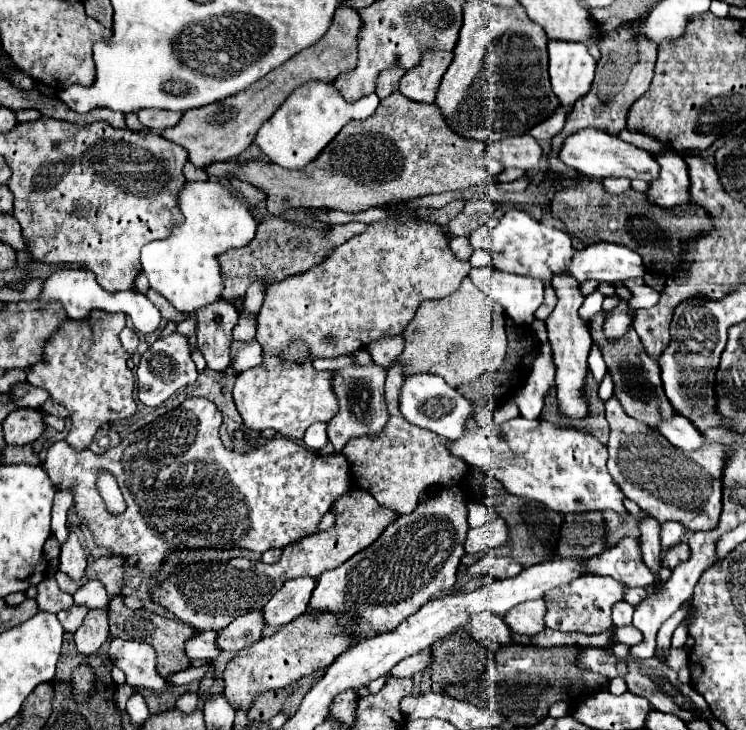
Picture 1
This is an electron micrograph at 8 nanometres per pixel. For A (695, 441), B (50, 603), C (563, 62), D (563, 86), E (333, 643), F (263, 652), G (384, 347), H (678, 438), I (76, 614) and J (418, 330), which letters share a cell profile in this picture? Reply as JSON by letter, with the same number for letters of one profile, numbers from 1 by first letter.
{"A":1,"B":2,"C":3,"D":3,"E":4,"F":4,"G":5,"H":1,"I":6,"J":7}

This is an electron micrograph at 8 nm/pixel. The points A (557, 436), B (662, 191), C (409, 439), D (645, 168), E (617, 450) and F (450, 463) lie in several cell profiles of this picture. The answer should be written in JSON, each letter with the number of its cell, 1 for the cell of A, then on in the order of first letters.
{"A":1,"B":2,"C":3,"D":4,"E":5,"F":3}

